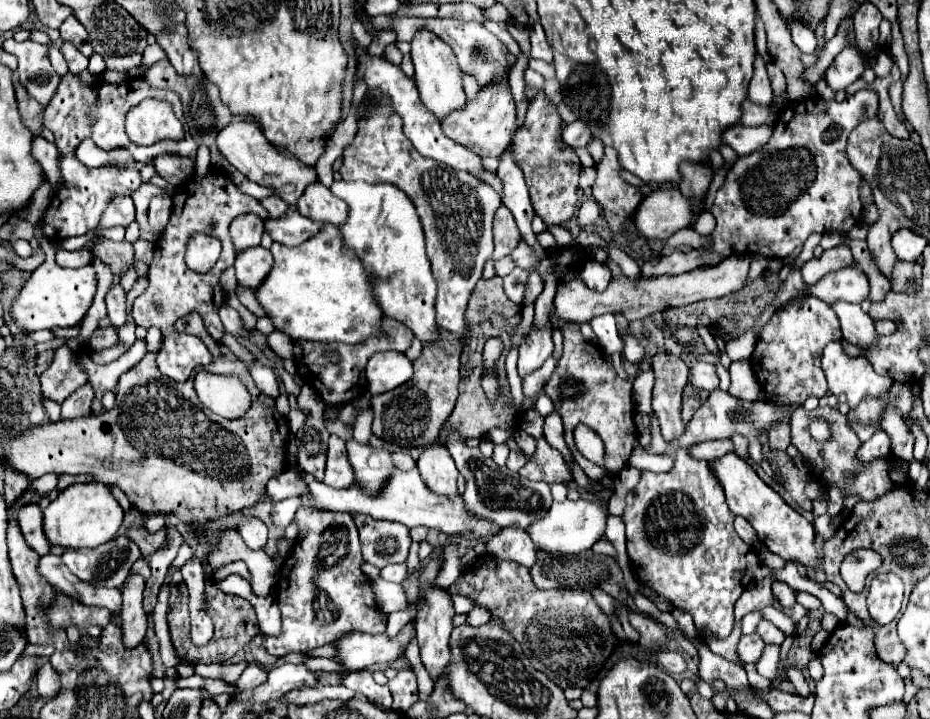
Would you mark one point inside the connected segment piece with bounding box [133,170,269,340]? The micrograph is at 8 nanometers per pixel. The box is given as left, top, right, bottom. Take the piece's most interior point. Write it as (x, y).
(174, 290)

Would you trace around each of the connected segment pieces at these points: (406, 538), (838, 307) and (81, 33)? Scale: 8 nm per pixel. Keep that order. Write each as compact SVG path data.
M353 514L359 538L361 538L361 552L363 558L383 568L391 562L405 562L407 552L411 546L409 528L403 528L399 522L375 520L367 514Z
M835 302L831 306L841 322L843 338L851 344L855 344L861 350L875 348L875 340L879 334L875 332L875 322L869 314L861 310L859 304L847 304L847 302Z
M69 16L61 28L59 28L59 34L65 42L71 42L83 56L91 56L93 54L93 48L91 48L91 42L89 42L89 34L87 30L81 26L81 22L75 18L75 16Z

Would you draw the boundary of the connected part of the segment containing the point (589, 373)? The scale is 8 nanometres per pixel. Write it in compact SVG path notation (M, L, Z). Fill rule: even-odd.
M565 324L561 328L563 332L563 356L553 372L553 376L545 384L545 392L551 396L555 410L563 418L565 428L565 442L569 450L573 452L575 462L581 466L581 470L595 482L609 470L611 474L617 474L621 468L625 468L629 454L637 446L637 428L633 426L633 396L631 396L631 384L627 380L621 380L615 370L607 368L603 360L603 350L595 344L589 344L583 340L579 332L579 324ZM577 424L585 424L593 428L603 444L605 444L605 466L597 466L591 460L587 460L583 454L579 454L573 430Z

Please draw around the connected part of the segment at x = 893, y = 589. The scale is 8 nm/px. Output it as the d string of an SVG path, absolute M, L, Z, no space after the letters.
M875 574L867 594L867 608L877 624L891 622L903 600L903 582L895 574Z

